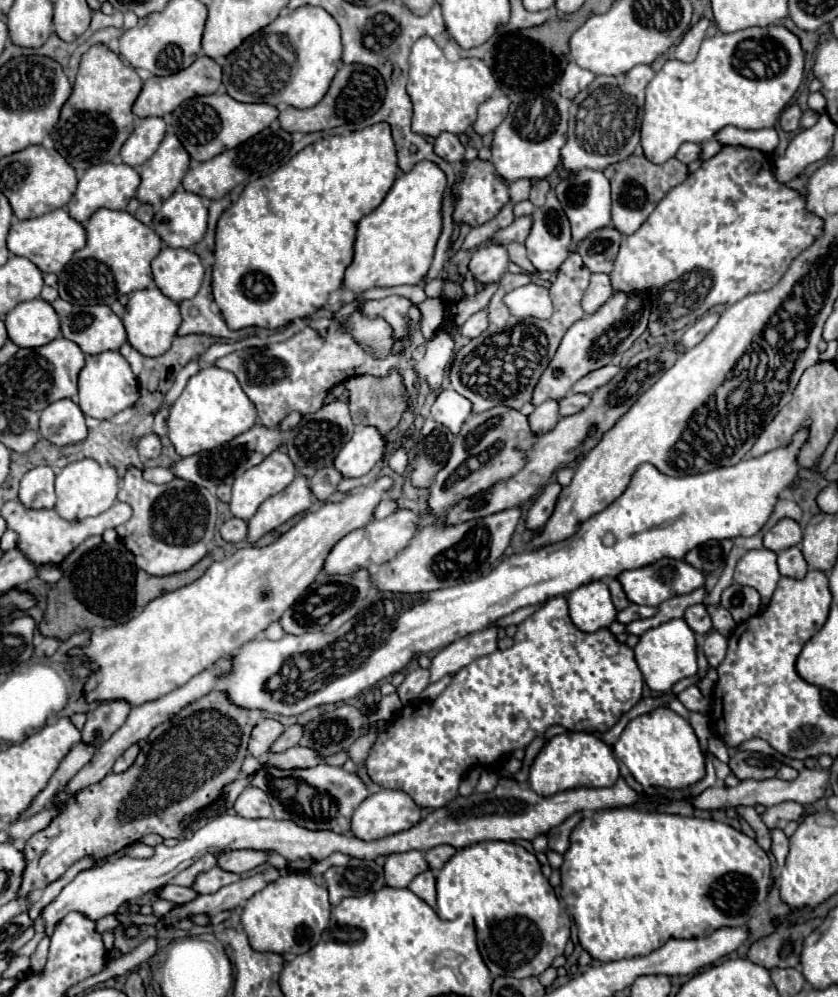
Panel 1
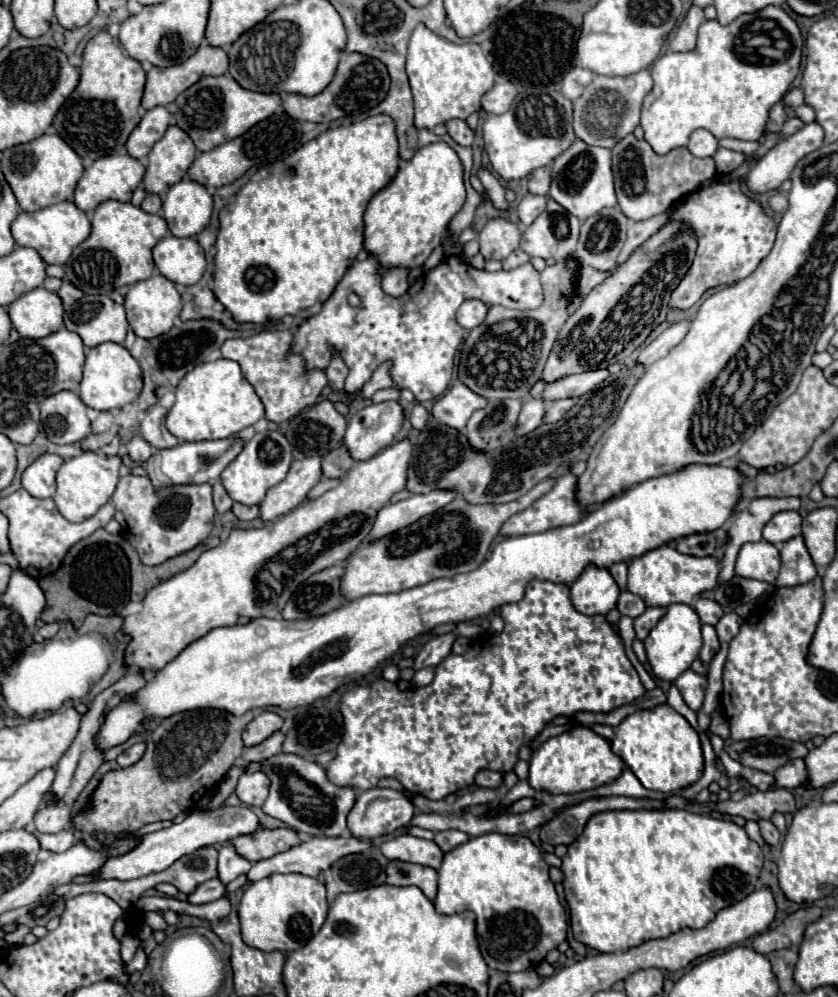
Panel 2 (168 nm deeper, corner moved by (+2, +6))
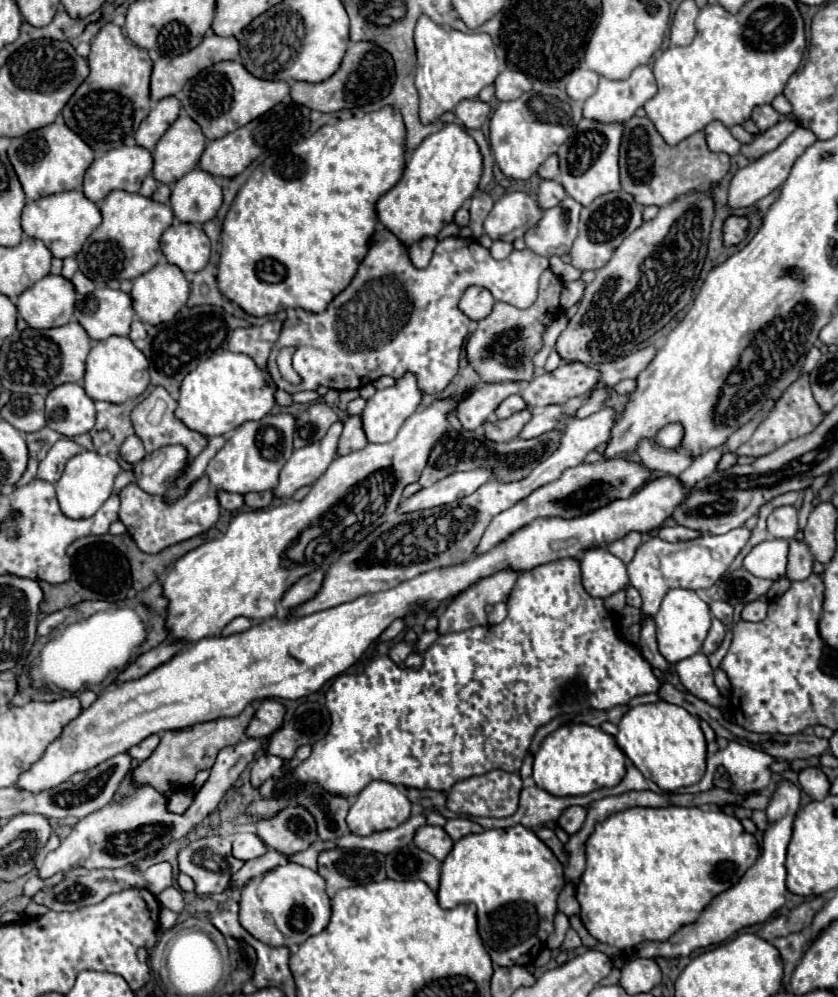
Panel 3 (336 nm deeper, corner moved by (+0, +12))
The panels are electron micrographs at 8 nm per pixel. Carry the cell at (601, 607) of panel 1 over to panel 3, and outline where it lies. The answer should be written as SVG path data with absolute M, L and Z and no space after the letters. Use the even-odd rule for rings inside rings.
M591 547L581 557L583 587L593 597L609 597L629 585L627 567L605 547Z

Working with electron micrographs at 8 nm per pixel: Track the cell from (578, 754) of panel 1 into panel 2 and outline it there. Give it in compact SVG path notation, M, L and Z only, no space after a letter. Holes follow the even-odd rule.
M575 727L569 733L545 741L529 761L529 785L537 791L549 791L551 795L559 793L579 793L595 789L599 785L611 783L623 771L623 759L611 751L607 739L597 735L593 729Z

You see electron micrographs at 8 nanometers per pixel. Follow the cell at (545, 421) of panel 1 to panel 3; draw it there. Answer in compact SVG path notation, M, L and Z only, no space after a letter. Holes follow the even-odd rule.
M525 409L525 411L519 411L515 415L511 415L509 419L495 419L491 417L483 429L485 429L485 437L489 441L497 441L497 443L503 443L503 441L511 441L519 435L519 431L523 429L523 425L531 419L531 413Z

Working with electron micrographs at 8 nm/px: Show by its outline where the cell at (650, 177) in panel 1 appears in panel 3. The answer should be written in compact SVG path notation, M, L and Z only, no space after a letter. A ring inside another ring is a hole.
M631 117L623 131L619 167L623 191L631 193L639 205L663 207L675 197L691 191L705 191L707 185L721 181L729 171L729 155L709 151L703 131L683 139L679 145L667 145L649 117Z

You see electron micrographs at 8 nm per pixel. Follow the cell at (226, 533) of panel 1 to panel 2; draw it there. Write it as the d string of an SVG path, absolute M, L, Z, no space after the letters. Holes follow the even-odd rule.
M233 503L233 509L231 509L231 511L233 511L235 517L241 519L241 521L253 521L253 519L259 517L259 507L257 507L257 505L247 507L247 505L241 505L241 503Z

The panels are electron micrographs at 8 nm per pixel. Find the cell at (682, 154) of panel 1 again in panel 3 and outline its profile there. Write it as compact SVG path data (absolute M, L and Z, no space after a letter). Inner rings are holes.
M711 121L705 127L705 135L707 135L707 143L711 151L723 151L733 157L741 149L741 143L729 133L729 129L721 121Z

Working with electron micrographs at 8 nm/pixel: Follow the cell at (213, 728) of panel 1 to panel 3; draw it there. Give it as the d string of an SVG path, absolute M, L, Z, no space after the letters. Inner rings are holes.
M247 705L245 711L237 717L223 717L223 719L199 723L199 725L187 727L187 729L165 731L161 737L161 743L153 751L153 755L133 771L135 783L149 783L159 793L167 793L179 785L189 785L195 779L197 771L209 769L215 763L215 757L223 747L235 745L243 739L245 727L249 725L253 715L255 715L255 707Z

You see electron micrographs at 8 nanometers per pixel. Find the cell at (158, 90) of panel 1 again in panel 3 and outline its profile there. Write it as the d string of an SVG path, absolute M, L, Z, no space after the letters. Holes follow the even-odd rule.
M207 35L201 45L191 49L189 53L183 53L179 57L161 57L153 65L153 75L151 75L151 101L157 103L163 97L175 95L183 89L183 85L195 77L201 69L219 63L219 61L237 61L239 59L239 41L235 37L219 37L219 35Z

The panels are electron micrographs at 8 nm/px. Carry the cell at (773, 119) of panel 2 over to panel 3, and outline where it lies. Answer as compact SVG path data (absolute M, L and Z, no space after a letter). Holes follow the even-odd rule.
M761 105L761 107L755 107L755 109L753 109L751 121L753 121L761 131L765 131L765 129L773 127L773 125L779 121L779 117L781 117L781 115L779 115L771 105Z

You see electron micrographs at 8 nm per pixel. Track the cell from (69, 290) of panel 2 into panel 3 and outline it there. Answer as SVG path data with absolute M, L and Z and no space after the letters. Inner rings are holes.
M77 271L75 275L73 275L73 285L75 285L75 289L77 289L77 293L81 293L81 295L87 295L87 293L91 293L93 289L95 289L95 285L93 285L93 281L91 279L87 279L81 271Z

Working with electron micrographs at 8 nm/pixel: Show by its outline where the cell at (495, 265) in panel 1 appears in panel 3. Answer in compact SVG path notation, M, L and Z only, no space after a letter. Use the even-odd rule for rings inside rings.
M511 191L495 201L491 213L485 219L485 233L493 241L513 241L521 237L527 227L533 227L541 215L543 209L539 209L539 203L533 195L525 191Z

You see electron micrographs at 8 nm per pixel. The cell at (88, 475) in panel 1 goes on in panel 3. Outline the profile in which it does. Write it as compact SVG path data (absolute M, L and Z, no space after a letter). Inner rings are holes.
M83 451L83 453L71 457L65 465L61 479L55 483L57 501L59 501L61 511L69 519L85 519L85 517L95 515L97 509L113 493L113 481L119 475L119 471L121 471L119 463L115 459L111 459L109 455L99 455L95 451Z

